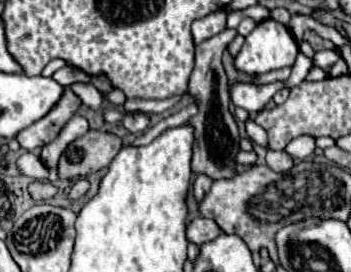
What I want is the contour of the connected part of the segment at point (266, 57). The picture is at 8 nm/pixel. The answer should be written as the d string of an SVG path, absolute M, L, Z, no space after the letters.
M269 18L245 38L243 48L233 58L233 66L243 74L265 74L293 66L297 54L299 48L289 28Z

